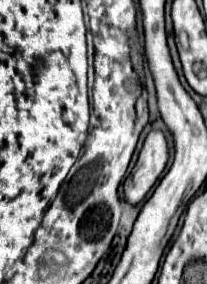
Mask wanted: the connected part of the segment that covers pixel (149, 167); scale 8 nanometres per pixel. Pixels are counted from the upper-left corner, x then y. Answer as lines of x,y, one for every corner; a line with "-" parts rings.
149,131
141,147
139,159
135,163
133,175
129,175
123,183
125,199
131,205
137,205
151,191
151,187
163,173
167,159
169,159
169,147
165,135
161,131

